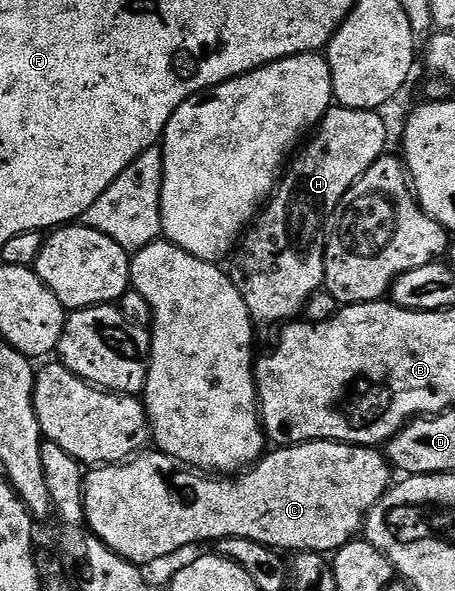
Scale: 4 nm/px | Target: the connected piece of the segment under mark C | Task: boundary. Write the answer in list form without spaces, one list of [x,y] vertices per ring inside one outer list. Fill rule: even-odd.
[[[300,442],[298,446],[282,446],[268,451],[248,472],[238,473],[236,476],[214,476],[209,472],[202,472],[196,468],[190,468],[185,463],[175,460],[171,456],[160,452],[141,452],[129,459],[128,462],[118,462],[116,466],[99,466],[90,469],[85,474],[85,521],[92,534],[111,552],[123,556],[129,562],[146,564],[156,558],[169,558],[196,542],[216,543],[222,538],[250,538],[264,546],[271,546],[278,551],[286,552],[336,552],[348,542],[358,537],[359,531],[364,527],[365,516],[369,509],[391,489],[389,482],[389,470],[391,463],[380,449],[371,446],[350,446],[348,442]]]

